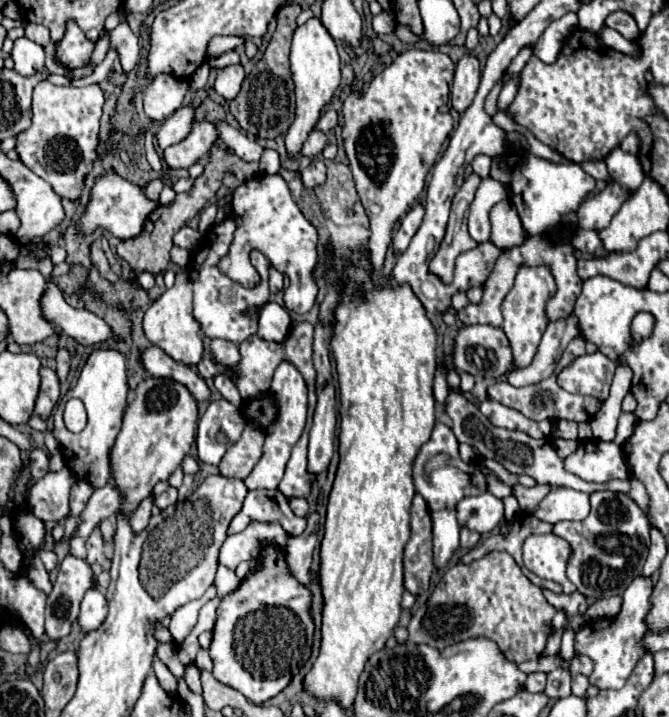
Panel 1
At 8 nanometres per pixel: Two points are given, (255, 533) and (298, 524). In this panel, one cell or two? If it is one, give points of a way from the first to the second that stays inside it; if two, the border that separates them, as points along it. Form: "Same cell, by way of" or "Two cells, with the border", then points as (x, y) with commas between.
Two cells, with the border (227, 536), (241, 532), (248, 524), (256, 521), (280, 524), (289, 537)

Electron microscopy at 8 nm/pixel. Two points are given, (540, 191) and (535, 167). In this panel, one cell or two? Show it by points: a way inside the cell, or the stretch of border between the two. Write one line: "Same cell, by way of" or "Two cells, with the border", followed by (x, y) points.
Same cell, by way of (539, 179)

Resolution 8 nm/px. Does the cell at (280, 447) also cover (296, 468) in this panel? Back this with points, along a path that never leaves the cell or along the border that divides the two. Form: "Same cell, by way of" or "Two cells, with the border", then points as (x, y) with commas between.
Two cells, with the border (279, 489), (279, 483), (281, 482), (281, 477), (284, 477), (285, 465), (291, 456), (292, 448), (300, 439), (308, 422)

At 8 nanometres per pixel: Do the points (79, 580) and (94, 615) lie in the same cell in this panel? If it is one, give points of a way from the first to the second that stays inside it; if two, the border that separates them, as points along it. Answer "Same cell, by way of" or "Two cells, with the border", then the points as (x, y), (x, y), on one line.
Two cells, with the border (77, 623), (77, 617), (82, 598), (86, 595), (86, 592), (88, 592), (88, 590), (97, 587)

